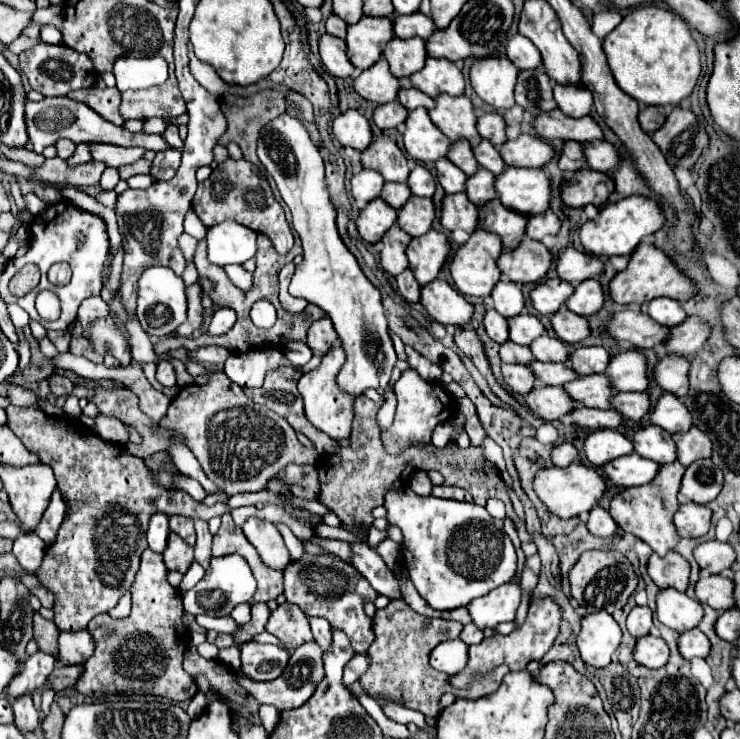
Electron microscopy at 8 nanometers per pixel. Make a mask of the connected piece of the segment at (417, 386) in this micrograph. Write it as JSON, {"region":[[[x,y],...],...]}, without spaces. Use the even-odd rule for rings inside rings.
{"region":[[[406,369],[402,373],[402,377],[398,379],[398,383],[394,385],[394,393],[398,397],[396,417],[394,417],[392,427],[382,433],[382,439],[386,443],[386,451],[388,453],[400,453],[402,449],[408,447],[410,441],[430,443],[430,435],[432,435],[434,427],[440,425],[440,423],[444,423],[446,419],[450,419],[452,413],[456,411],[456,403],[444,391],[444,387],[438,385],[438,383],[424,381],[414,369]]]}

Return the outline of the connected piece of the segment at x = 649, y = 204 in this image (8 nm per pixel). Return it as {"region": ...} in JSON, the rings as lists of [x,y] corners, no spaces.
{"region":[[[626,197],[616,203],[608,203],[606,207],[600,209],[596,219],[586,221],[580,229],[580,241],[586,253],[596,257],[630,255],[646,235],[656,233],[662,225],[664,225],[664,215],[656,201],[648,197]]]}

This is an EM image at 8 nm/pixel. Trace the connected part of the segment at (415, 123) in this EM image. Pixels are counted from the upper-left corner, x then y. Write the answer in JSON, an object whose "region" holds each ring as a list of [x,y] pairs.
{"region":[[[418,107],[410,111],[404,125],[404,147],[412,159],[432,163],[448,153],[450,141],[442,137],[440,129],[430,121],[426,109]]]}

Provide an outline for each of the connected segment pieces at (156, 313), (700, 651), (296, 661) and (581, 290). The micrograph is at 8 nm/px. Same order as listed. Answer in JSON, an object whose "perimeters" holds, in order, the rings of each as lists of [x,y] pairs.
{"perimeters":[[[[150,267],[138,279],[138,321],[148,335],[166,337],[186,321],[184,281],[168,267]]],[[[690,629],[678,637],[678,651],[682,657],[706,657],[710,653],[710,641],[700,633],[700,629]]],[[[310,641],[306,645],[300,645],[292,655],[290,655],[290,661],[288,661],[288,669],[274,681],[268,681],[268,683],[258,683],[258,681],[252,681],[252,679],[246,679],[244,675],[236,675],[238,677],[238,683],[242,685],[242,689],[246,689],[246,693],[250,697],[254,697],[258,703],[266,703],[266,705],[274,705],[276,709],[284,711],[284,709],[294,709],[294,707],[300,707],[302,703],[306,703],[310,699],[310,695],[314,693],[316,685],[322,681],[322,675],[324,675],[324,669],[322,669],[322,651],[320,647]]],[[[586,279],[574,287],[574,293],[566,299],[564,307],[574,311],[576,315],[588,317],[594,315],[602,307],[602,303],[604,303],[604,291],[598,279]]]]}

